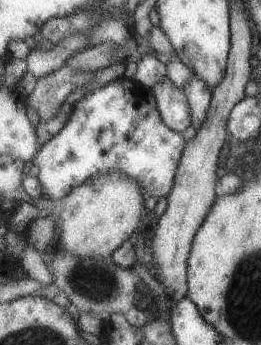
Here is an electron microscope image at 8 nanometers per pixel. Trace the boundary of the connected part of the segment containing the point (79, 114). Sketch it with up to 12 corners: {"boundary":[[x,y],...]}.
{"boundary":[[124,78],[82,96],[31,159],[42,195],[121,172],[172,191],[187,142]]}

